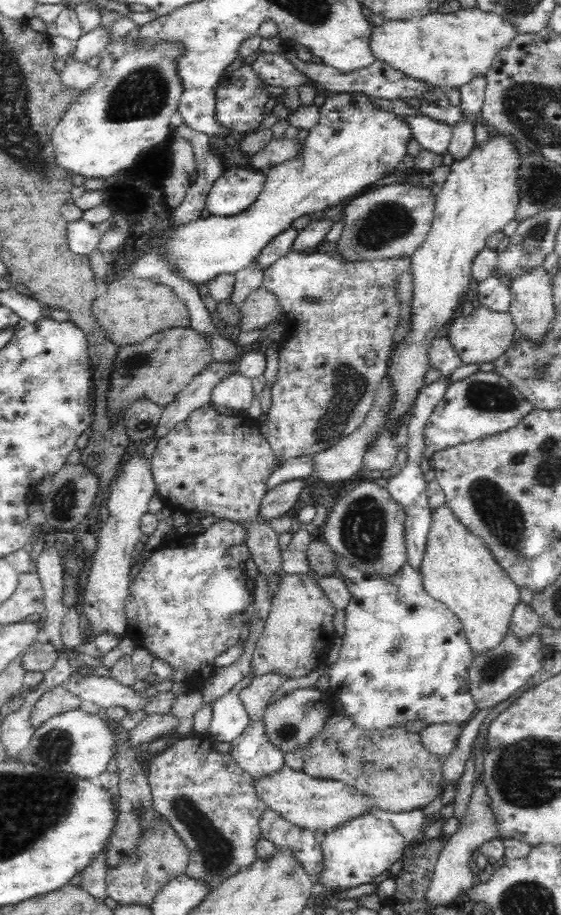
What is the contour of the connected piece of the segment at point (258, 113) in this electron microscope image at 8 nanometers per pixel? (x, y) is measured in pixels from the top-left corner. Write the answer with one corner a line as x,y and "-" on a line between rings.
244,64
242,68
228,74
218,90
216,90
216,114
220,128
228,128
230,132
256,132
260,128
260,122
264,120
264,104
268,102
270,92
266,90
266,84
256,76
254,68

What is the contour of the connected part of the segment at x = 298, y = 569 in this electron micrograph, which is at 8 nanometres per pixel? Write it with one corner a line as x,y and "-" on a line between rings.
304,524
296,534
292,534
292,542
290,542
288,550
282,552
282,572
286,576
310,572
306,550
308,550
310,542
314,542
314,538
316,538
314,532

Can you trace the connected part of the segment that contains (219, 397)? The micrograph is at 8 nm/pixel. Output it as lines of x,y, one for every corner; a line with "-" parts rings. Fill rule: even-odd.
236,372
234,376
228,376
222,380
214,390
212,390
212,400
210,404
222,412
226,410
250,410
252,408
252,378
246,378
244,374

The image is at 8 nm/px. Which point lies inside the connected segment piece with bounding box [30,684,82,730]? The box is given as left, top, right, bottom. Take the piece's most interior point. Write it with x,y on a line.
58,700

